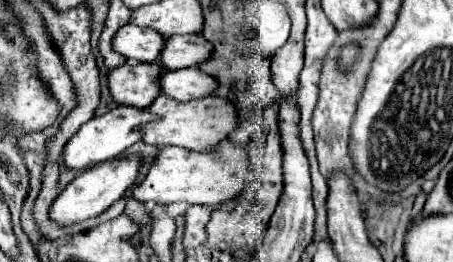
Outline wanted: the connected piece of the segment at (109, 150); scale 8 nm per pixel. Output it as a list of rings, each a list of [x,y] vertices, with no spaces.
[[[124,104],[110,110],[104,116],[92,118],[78,130],[78,134],[74,134],[66,142],[66,146],[64,146],[66,166],[72,170],[84,170],[94,164],[106,162],[110,158],[118,158],[126,148],[130,148],[132,144],[136,144],[140,140],[140,124],[152,122],[152,118],[156,118],[156,114],[148,114],[148,110],[140,110],[140,108],[132,108],[132,106],[124,106]]]

